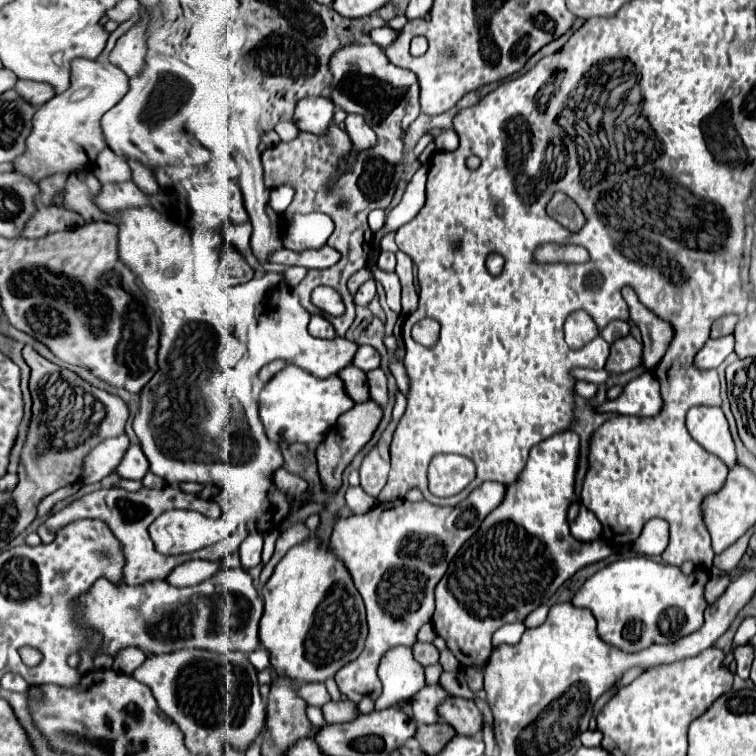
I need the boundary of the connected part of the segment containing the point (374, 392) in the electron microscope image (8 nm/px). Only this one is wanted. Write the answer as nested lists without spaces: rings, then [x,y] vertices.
[[[377,368],[377,370],[371,370],[367,376],[369,376],[367,384],[371,388],[371,398],[379,406],[385,406],[389,400],[389,396],[387,396],[387,374],[381,368]]]

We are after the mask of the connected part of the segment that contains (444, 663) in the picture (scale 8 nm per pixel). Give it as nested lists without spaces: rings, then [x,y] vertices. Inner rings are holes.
[[[438,636],[434,640],[433,644],[439,650],[439,663],[441,664],[443,670],[449,672],[457,671],[460,667],[460,664],[455,658],[455,656],[452,654],[452,652],[447,648],[446,641]]]

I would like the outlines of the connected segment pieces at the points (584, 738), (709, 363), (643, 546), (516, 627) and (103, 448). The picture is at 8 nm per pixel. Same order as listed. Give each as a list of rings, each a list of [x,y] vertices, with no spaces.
[[[587,730],[587,732],[583,732],[581,734],[581,742],[583,742],[583,746],[587,746],[587,748],[593,748],[593,746],[599,746],[601,744],[601,732],[599,730]]]
[[[733,334],[717,339],[709,339],[695,356],[695,368],[711,370],[717,368],[734,351]]]
[[[653,518],[643,526],[643,532],[633,542],[633,550],[645,556],[659,556],[669,540],[669,524],[661,518]]]
[[[523,622],[501,626],[495,632],[495,636],[493,636],[493,646],[499,646],[499,644],[515,644],[515,642],[519,642],[519,638],[521,638],[523,632],[525,632],[525,624]]]
[[[125,434],[111,440],[103,440],[103,444],[99,444],[99,448],[95,448],[95,452],[91,452],[91,456],[87,456],[85,460],[83,482],[93,484],[115,472],[127,448],[129,448],[129,438]]]

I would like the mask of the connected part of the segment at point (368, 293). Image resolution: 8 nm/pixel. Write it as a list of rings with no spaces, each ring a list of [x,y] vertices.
[[[369,280],[369,282],[365,282],[359,290],[357,290],[357,294],[355,294],[355,304],[357,306],[367,306],[373,298],[375,298],[375,280]]]

